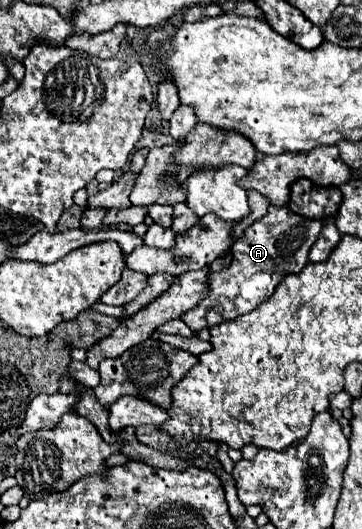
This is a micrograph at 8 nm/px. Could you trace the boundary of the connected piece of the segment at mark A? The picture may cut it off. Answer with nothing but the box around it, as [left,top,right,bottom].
[181,207,323,333]

